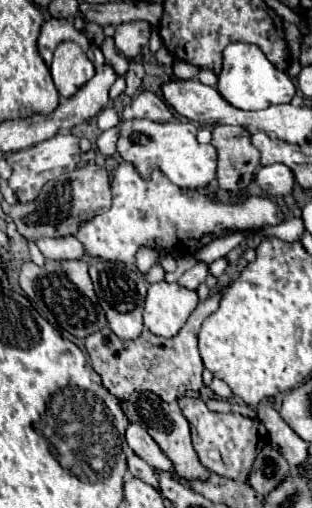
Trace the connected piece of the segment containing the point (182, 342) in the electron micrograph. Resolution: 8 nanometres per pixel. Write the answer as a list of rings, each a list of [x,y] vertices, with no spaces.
[[[219,294],[205,302],[199,302],[199,306],[193,310],[179,334],[169,340],[155,336],[145,328],[139,338],[125,342],[119,340],[109,326],[105,326],[103,330],[97,330],[85,338],[85,350],[89,352],[91,366],[101,376],[103,386],[119,400],[129,400],[133,392],[153,392],[165,402],[175,402],[185,392],[203,387],[203,360],[197,348],[197,332],[203,320],[211,312],[215,312],[217,306]]]

